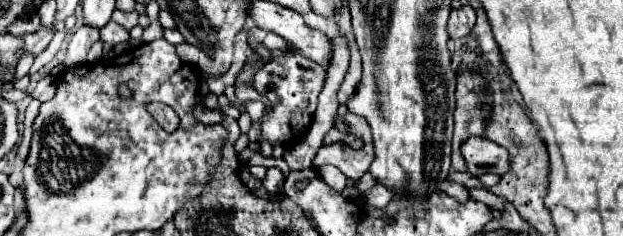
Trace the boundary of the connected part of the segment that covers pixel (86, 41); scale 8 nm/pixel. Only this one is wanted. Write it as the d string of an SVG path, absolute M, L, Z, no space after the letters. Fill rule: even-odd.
M80 26L76 30L76 34L72 36L70 44L68 44L68 52L66 52L66 60L62 62L68 68L74 68L74 66L82 66L86 64L86 54L90 50L90 46L100 38L100 30L92 28L92 26Z

